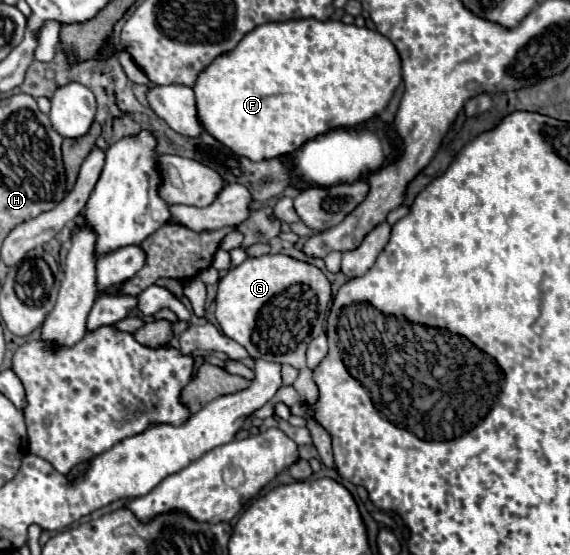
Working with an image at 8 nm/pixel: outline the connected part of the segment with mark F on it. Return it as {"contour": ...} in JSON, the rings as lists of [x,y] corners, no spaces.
{"contour":[[[295,19],[265,23],[247,33],[239,45],[217,57],[195,83],[199,121],[225,147],[251,161],[287,157],[301,149],[305,141],[339,127],[355,127],[383,113],[401,83],[401,59],[393,43],[367,27],[345,25],[341,21]]]}

